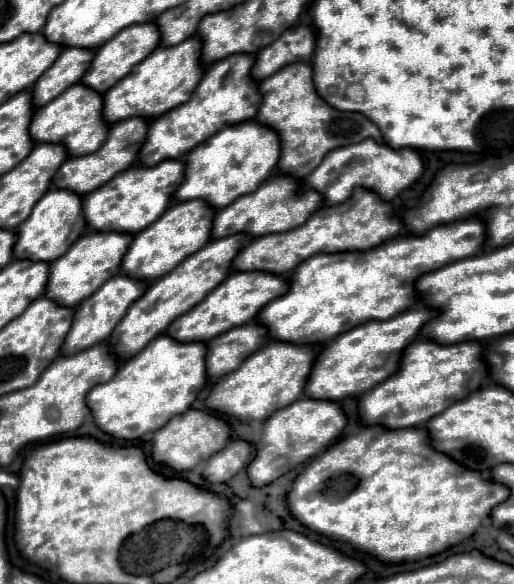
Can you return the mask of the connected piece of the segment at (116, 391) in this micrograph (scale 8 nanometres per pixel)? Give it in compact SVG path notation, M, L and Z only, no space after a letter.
M163 334L151 340L135 358L121 364L117 374L87 394L95 424L121 440L135 440L163 428L175 414L185 412L207 384L203 342L171 342Z

